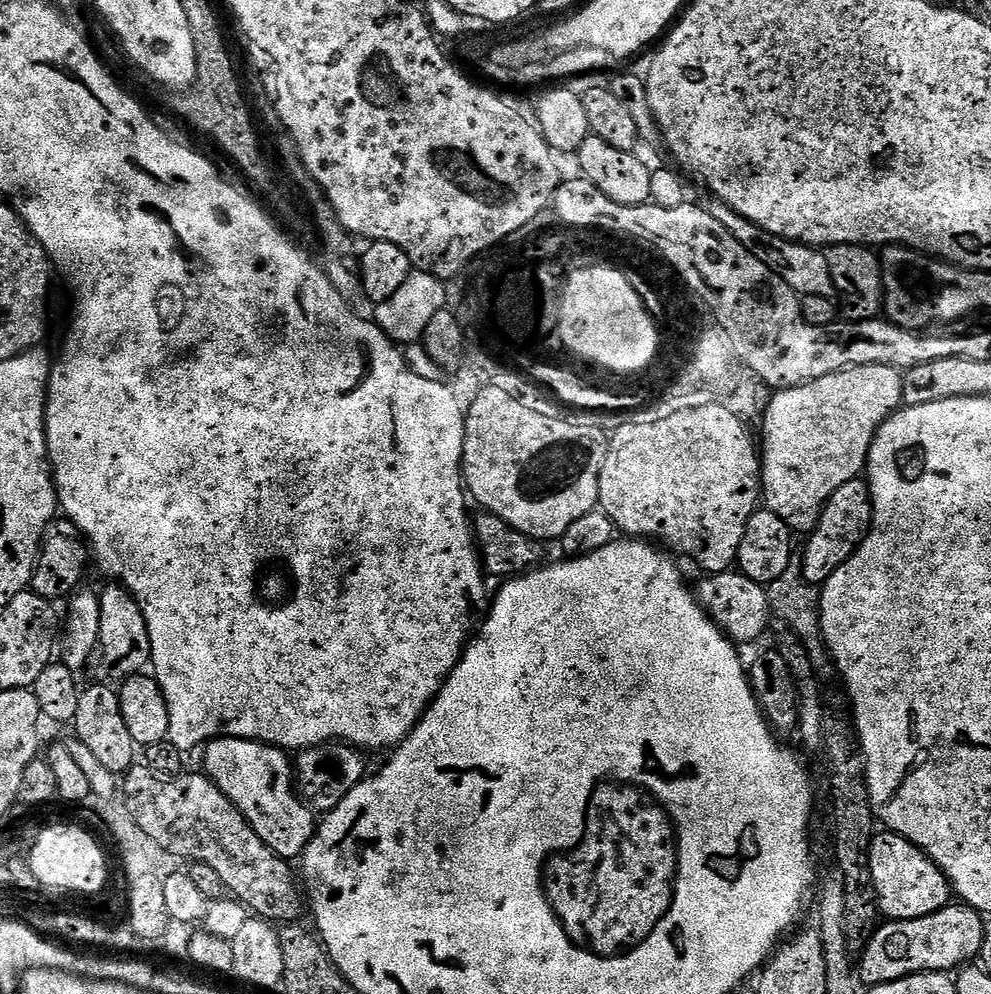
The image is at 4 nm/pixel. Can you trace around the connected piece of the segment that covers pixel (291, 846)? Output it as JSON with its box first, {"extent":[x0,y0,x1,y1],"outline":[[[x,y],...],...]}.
{"extent":[203,736,318,862],"outline":[[[233,736],[209,740],[203,752],[203,771],[208,779],[215,782],[226,798],[230,798],[258,838],[262,838],[262,842],[266,842],[266,846],[283,860],[292,862],[295,856],[296,859],[303,857],[306,846],[316,833],[318,820],[294,787],[294,764],[289,753],[272,744],[239,740]]]}

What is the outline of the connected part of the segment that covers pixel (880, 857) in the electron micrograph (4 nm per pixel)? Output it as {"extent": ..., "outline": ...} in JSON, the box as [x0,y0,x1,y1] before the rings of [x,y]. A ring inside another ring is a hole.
{"extent":[870,830,952,921],"outline":[[[887,830],[875,833],[870,848],[870,872],[877,911],[888,920],[912,921],[945,908],[952,900],[951,884],[920,848]]]}

